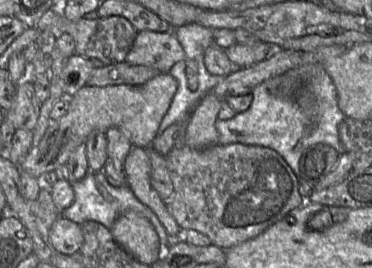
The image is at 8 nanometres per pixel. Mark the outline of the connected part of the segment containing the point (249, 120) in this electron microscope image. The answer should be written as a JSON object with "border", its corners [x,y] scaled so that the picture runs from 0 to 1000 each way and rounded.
{"border":[[[868,235],[804,250],[823,250],[823,325],[849,366],[849,429],[844,437],[825,437],[793,366],[731,351],[707,302],[677,328],[680,373],[664,410],[634,422],[613,448],[583,440],[578,455],[589,537],[648,534],[723,549],[761,586],[801,668],[809,582],[836,541],[866,530],[892,545],[914,575],[927,567],[911,519],[909,474],[930,437],[909,396],[903,321],[871,257]]]}

